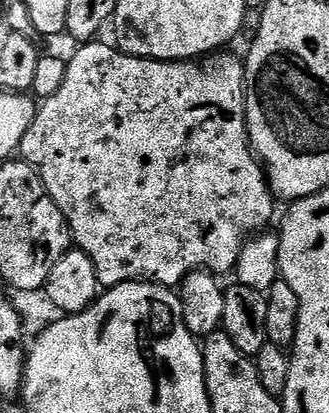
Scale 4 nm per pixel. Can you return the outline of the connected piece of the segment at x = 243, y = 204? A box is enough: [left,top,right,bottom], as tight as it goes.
[21,42,276,289]

